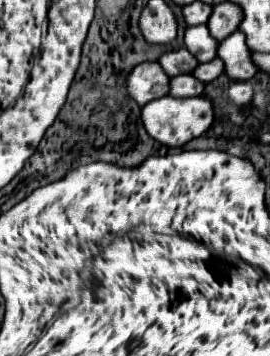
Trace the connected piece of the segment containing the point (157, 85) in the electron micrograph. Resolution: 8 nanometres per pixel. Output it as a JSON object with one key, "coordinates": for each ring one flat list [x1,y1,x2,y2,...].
{"coordinates":[[139,63,125,79,127,95,143,107,145,103,167,95,169,75,161,69,159,63]]}

